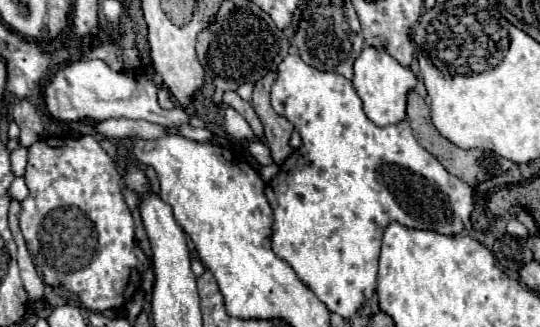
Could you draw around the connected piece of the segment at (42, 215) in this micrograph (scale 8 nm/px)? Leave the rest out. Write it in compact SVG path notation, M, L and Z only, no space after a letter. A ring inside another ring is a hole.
M82 135L78 139L50 137L28 149L24 179L30 195L22 201L20 229L40 279L50 287L64 287L78 295L90 311L108 311L124 305L140 287L140 275L136 271L134 255L134 219L120 193L124 183L116 171L114 159L92 135ZM78 209L86 213L88 219L78 219Z

